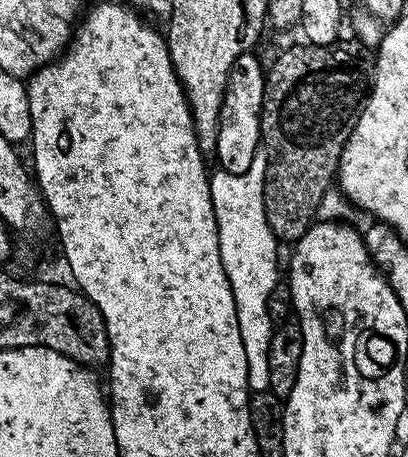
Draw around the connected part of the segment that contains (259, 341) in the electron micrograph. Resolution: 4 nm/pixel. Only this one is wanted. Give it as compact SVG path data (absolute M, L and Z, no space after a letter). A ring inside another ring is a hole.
M259 151L245 174L229 174L222 170L210 173L211 201L219 231L221 266L231 283L237 322L241 330L241 342L245 342L247 363L247 387L251 392L269 389L269 342L273 321L267 315L267 299L271 293L273 278L279 272L279 256L275 253L277 241L265 218L265 170L267 156Z

